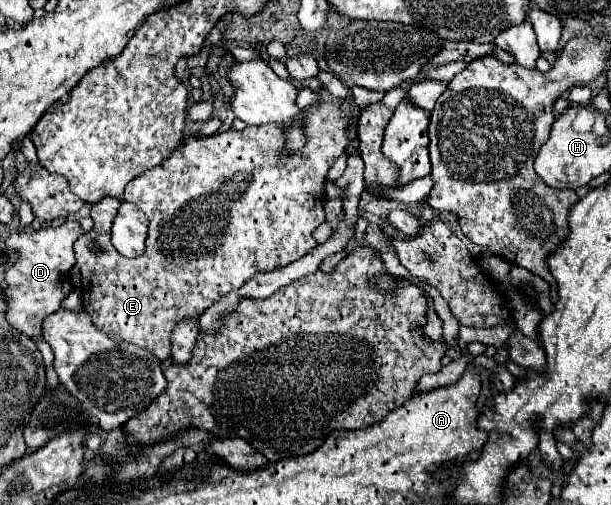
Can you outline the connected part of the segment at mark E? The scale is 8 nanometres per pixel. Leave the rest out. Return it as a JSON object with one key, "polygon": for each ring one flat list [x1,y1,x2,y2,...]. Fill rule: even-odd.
{"polygon":[[319,101,307,109,303,109,303,113,299,115,305,121,303,127,303,135,307,137,303,149,299,153,287,153,285,151,285,129,279,123,267,123,267,125,259,125,259,127,245,127,243,131,235,131,229,129,225,133,217,133,215,137,207,137,207,139,197,139,197,137,185,137,185,141,181,143,179,149,175,149,175,153,163,161,163,165,149,169,149,173,139,175,137,179,133,179,131,183,127,183,125,193,121,199,117,197,105,197,99,203,93,205,91,209,91,219,95,221,95,227,89,233,83,233,77,241,75,241,75,259,77,259,77,267,81,271,81,283,83,283,83,307,87,309,87,313,93,317,95,325,107,333,109,337,115,337,117,341,127,341,127,343,135,343,139,347,151,349,161,361,169,355,171,349,171,329,187,319,187,317,199,317,207,307,211,307,217,299,221,299,221,295,239,289,247,279,251,279,255,273,263,273,263,271,273,271,277,269,277,265,289,265,293,261,297,261,299,257,303,257,305,253,309,253,315,247,315,239,313,239,313,229,319,227,325,221,325,181,327,181,327,171,329,167,335,163,335,159,345,151,347,147,347,135,345,135,345,127,347,121,343,117,341,105,339,103,327,103,327,101],[121,203,135,203,149,219,149,237,147,237,147,249,141,257,135,259,127,259,121,253,117,253,117,249,111,243,111,225,113,219,117,215,117,209],[91,243,99,245,99,253,95,255,95,251,91,249]]}

